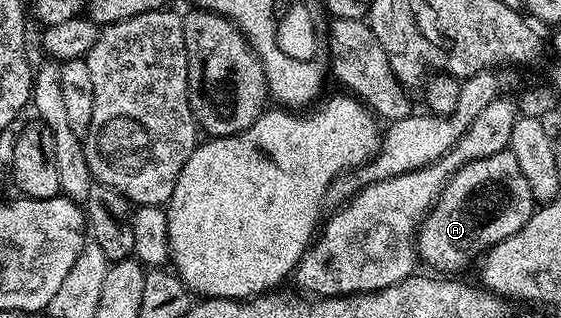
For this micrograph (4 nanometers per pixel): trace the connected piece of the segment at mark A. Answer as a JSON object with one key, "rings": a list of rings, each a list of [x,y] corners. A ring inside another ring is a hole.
{"rings":[[[510,149],[497,152],[496,155],[488,156],[484,159],[473,160],[467,163],[466,166],[456,172],[452,180],[448,182],[448,186],[444,188],[443,195],[437,199],[435,206],[428,212],[427,218],[424,220],[423,225],[418,231],[418,257],[421,259],[422,265],[432,266],[432,271],[435,272],[449,272],[445,270],[463,270],[471,261],[474,263],[476,260],[482,259],[483,255],[491,250],[497,244],[501,244],[501,240],[505,240],[509,236],[513,236],[513,232],[517,232],[523,227],[530,219],[531,215],[535,213],[537,203],[533,192],[529,192],[529,183],[525,181],[525,176],[521,172],[521,164],[517,164],[517,156],[511,154]]]}

